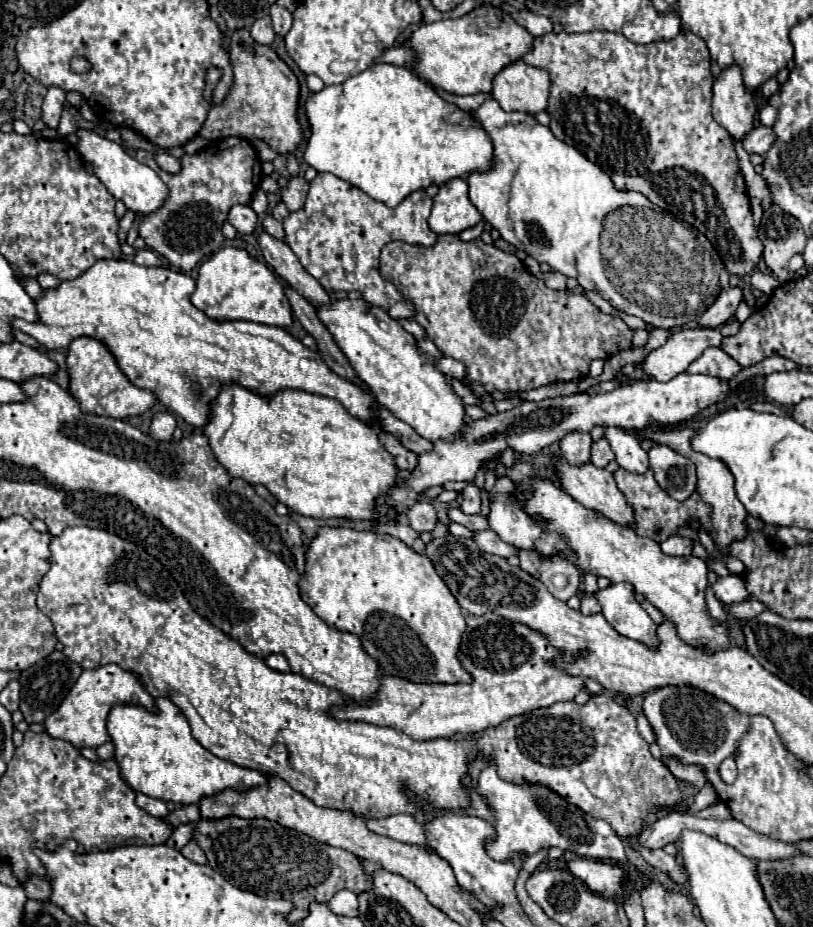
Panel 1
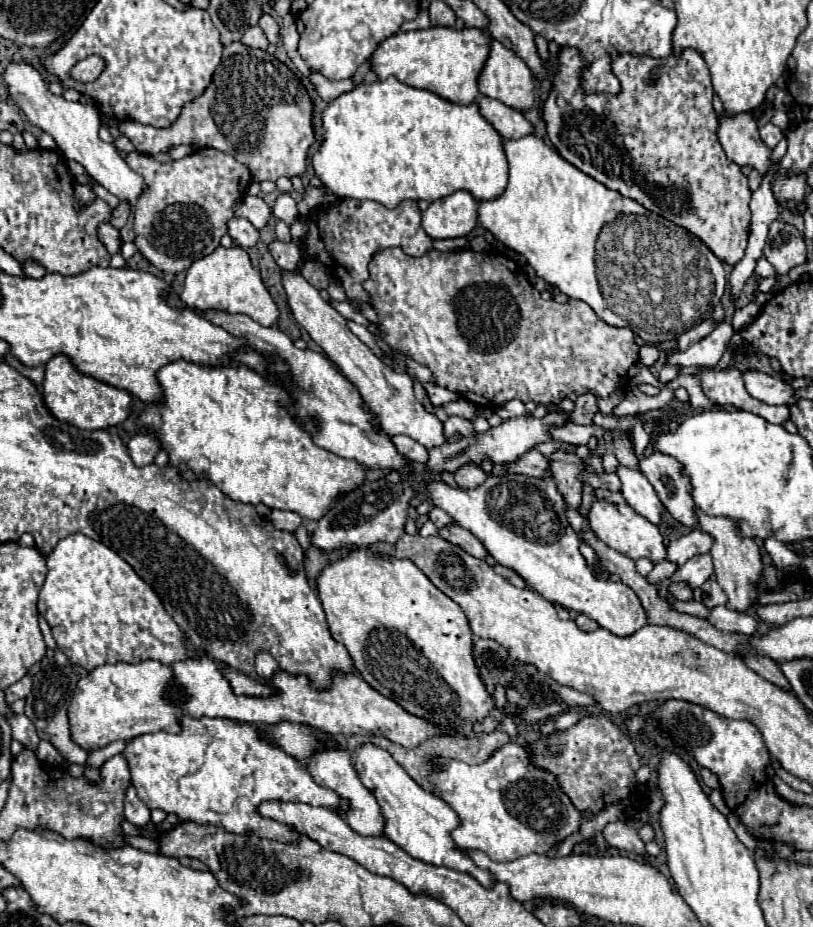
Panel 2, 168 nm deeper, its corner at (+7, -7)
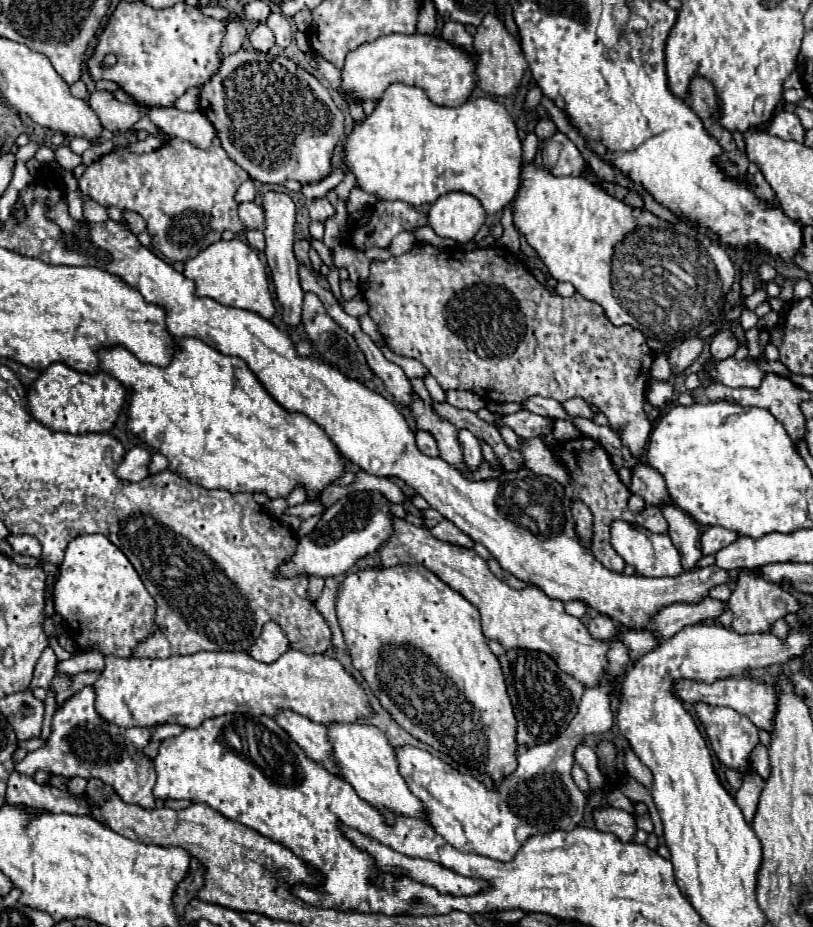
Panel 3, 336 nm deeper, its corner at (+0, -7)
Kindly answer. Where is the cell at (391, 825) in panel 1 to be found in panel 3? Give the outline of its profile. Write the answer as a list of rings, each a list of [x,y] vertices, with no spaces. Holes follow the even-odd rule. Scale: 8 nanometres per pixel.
[[[280,709],[274,715],[274,721],[308,753],[308,757],[320,761],[330,773],[336,773],[332,761],[328,761],[328,735],[324,725],[314,723],[292,709]]]

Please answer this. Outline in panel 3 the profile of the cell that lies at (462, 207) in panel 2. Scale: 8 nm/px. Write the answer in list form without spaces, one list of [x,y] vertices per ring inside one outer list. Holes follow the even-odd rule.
[[[446,193],[432,203],[428,223],[436,235],[468,243],[486,223],[486,211],[480,201],[468,193]]]

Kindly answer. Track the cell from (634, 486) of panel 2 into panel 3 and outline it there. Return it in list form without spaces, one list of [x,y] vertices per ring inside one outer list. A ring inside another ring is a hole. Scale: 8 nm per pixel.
[[[666,505],[662,507],[662,513],[670,525],[670,539],[676,545],[680,557],[682,557],[682,567],[684,571],[694,571],[698,569],[696,563],[702,559],[702,551],[698,547],[698,539],[700,539],[700,531],[698,525],[680,509],[676,509],[674,505]]]

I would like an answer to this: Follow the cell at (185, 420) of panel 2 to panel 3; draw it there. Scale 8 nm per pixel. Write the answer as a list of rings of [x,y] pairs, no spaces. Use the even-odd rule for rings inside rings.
[[[182,337],[182,339],[174,339],[174,355],[172,355],[172,361],[168,367],[154,367],[154,365],[146,365],[146,363],[140,363],[128,349],[116,345],[116,347],[110,347],[110,349],[100,349],[98,351],[98,359],[100,359],[100,367],[112,375],[114,379],[118,379],[122,383],[122,387],[126,389],[132,389],[128,391],[130,393],[130,403],[128,403],[128,429],[144,443],[148,445],[152,451],[158,451],[162,455],[168,457],[170,461],[170,471],[188,479],[190,483],[196,483],[204,489],[226,489],[230,493],[240,493],[240,491],[246,491],[246,493],[254,493],[254,491],[260,491],[264,495],[268,495],[270,499],[278,499],[278,497],[288,497],[288,493],[296,487],[296,485],[304,485],[306,487],[306,493],[308,497],[316,497],[326,485],[330,485],[334,479],[338,479],[342,473],[344,473],[344,461],[340,459],[340,453],[338,449],[334,447],[334,443],[328,439],[328,435],[324,433],[322,427],[318,427],[312,419],[308,419],[306,415],[302,413],[290,413],[286,411],[266,389],[264,385],[260,383],[260,379],[250,371],[250,367],[240,359],[240,357],[228,357],[228,355],[222,355],[220,351],[216,351],[214,347],[206,345],[204,341],[200,339],[194,339],[194,337]]]

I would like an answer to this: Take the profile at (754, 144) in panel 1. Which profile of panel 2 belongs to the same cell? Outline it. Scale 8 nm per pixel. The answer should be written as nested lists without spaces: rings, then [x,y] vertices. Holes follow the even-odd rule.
[[[767,123],[765,127],[761,127],[761,129],[759,129],[759,135],[761,135],[761,141],[763,141],[769,149],[773,149],[773,147],[783,139],[783,131],[781,131],[779,127],[771,125],[771,123]]]

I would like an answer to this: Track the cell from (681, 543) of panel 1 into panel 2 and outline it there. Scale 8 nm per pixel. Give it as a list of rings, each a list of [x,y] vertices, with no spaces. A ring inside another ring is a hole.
[[[693,529],[687,535],[671,541],[667,545],[667,557],[665,559],[671,561],[671,563],[675,563],[675,565],[683,565],[691,557],[707,553],[709,547],[711,547],[711,543],[713,543],[713,539],[709,535],[701,533],[701,529]]]

